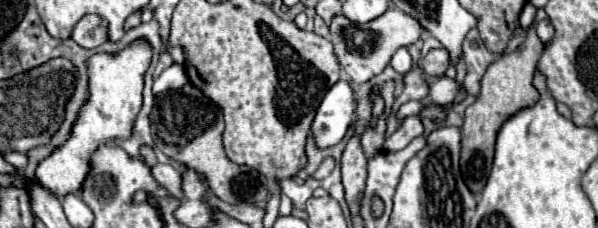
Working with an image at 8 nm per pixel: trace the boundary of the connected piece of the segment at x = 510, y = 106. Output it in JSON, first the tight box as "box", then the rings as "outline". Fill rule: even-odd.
{"box":[462,25,544,197],"outline":[[[534,25],[526,31],[526,39],[520,45],[518,51],[504,55],[496,59],[494,63],[488,65],[488,71],[482,79],[482,89],[476,101],[466,109],[464,115],[464,125],[462,125],[462,179],[472,191],[474,197],[480,197],[486,179],[492,169],[492,159],[494,159],[494,143],[500,127],[504,125],[506,119],[510,119],[514,113],[532,107],[538,99],[540,93],[532,85],[532,77],[536,71],[536,63],[544,51],[544,43],[538,39]]]}

